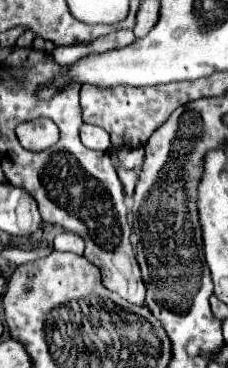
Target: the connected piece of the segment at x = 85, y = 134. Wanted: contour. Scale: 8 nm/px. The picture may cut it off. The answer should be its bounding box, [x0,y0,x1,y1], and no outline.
[81,125,111,153]

